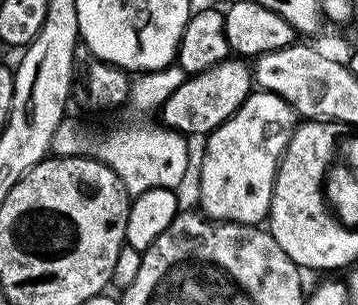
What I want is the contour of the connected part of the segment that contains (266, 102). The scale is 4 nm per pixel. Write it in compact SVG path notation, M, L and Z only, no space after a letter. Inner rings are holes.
M253 91L244 100L242 107L226 123L207 134L204 158L200 161L200 206L199 212L214 221L233 221L239 225L260 225L272 212L272 196L276 186L276 170L288 148L292 134L296 132L296 112L278 94Z

